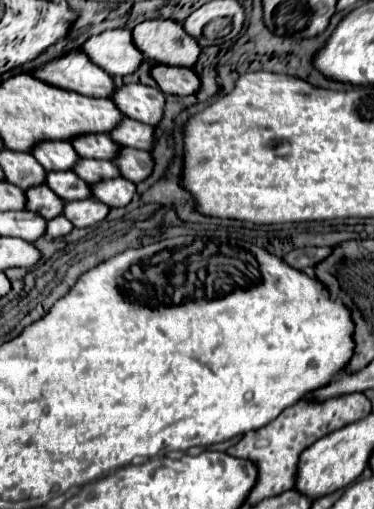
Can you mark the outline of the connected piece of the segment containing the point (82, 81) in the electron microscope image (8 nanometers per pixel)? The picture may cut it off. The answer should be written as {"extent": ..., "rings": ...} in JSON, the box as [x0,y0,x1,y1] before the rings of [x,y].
{"extent":[32,52,118,98],"rings":[[[70,52],[60,60],[40,66],[32,74],[52,86],[62,86],[64,90],[74,90],[92,98],[112,98],[118,90],[114,76],[106,74],[82,52]]]}

